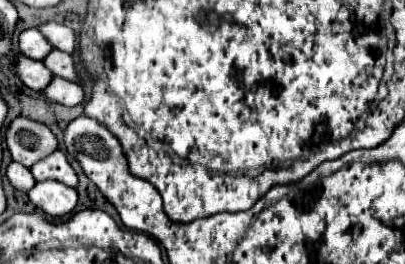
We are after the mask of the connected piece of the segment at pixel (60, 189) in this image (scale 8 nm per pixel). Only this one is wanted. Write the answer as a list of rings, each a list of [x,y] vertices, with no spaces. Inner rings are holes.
[[[41,181],[29,191],[29,199],[35,207],[45,211],[51,217],[63,217],[69,215],[79,197],[73,187],[67,187],[57,181]]]

